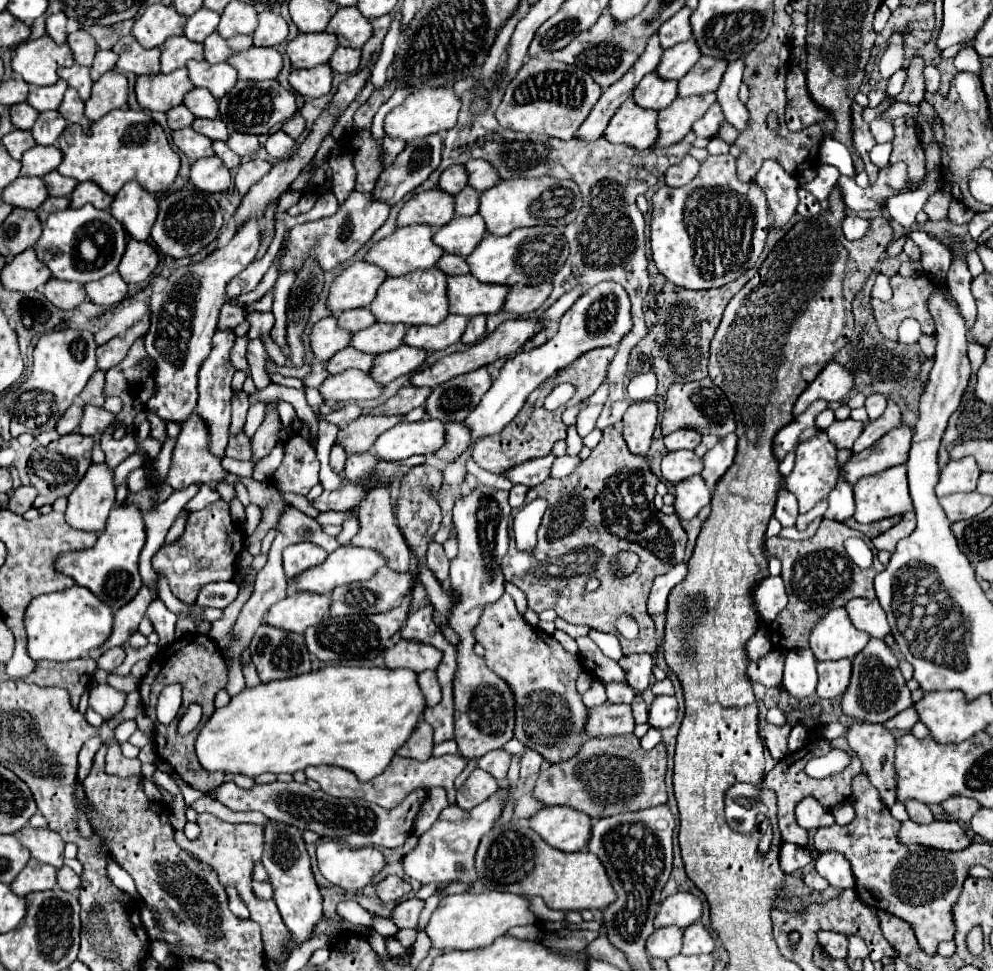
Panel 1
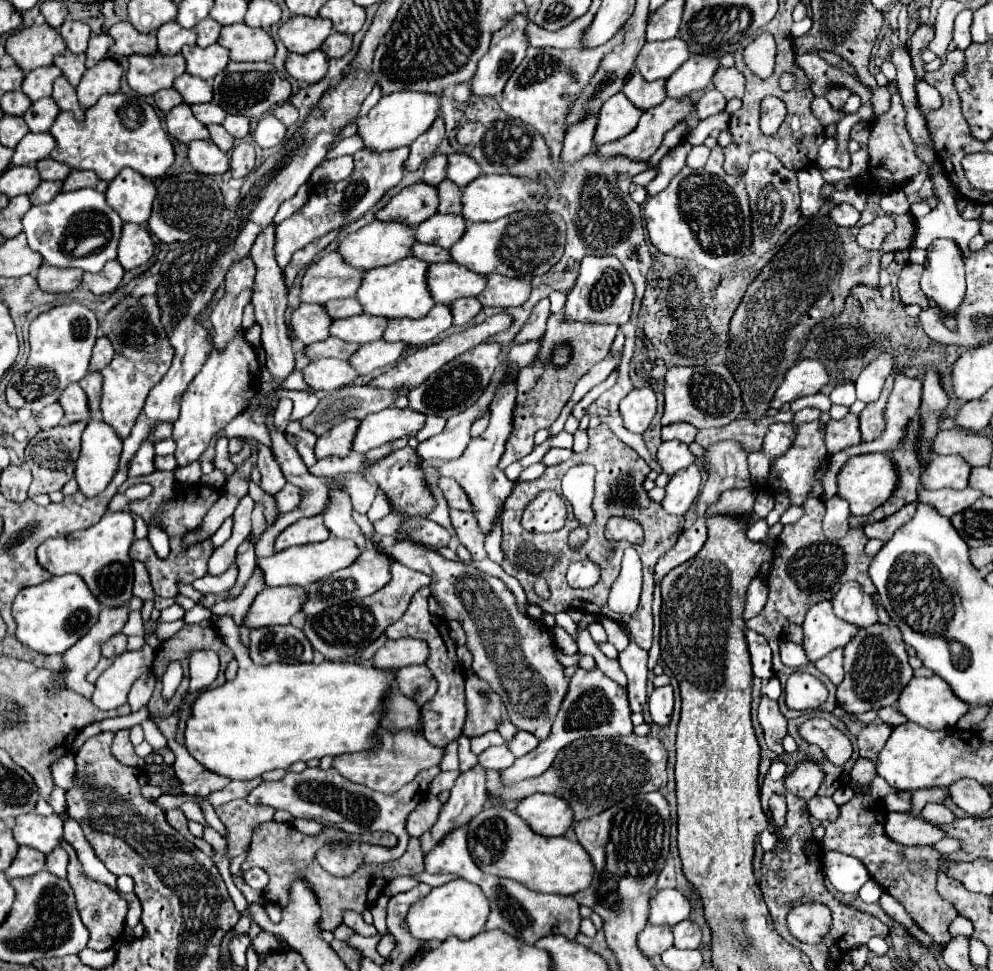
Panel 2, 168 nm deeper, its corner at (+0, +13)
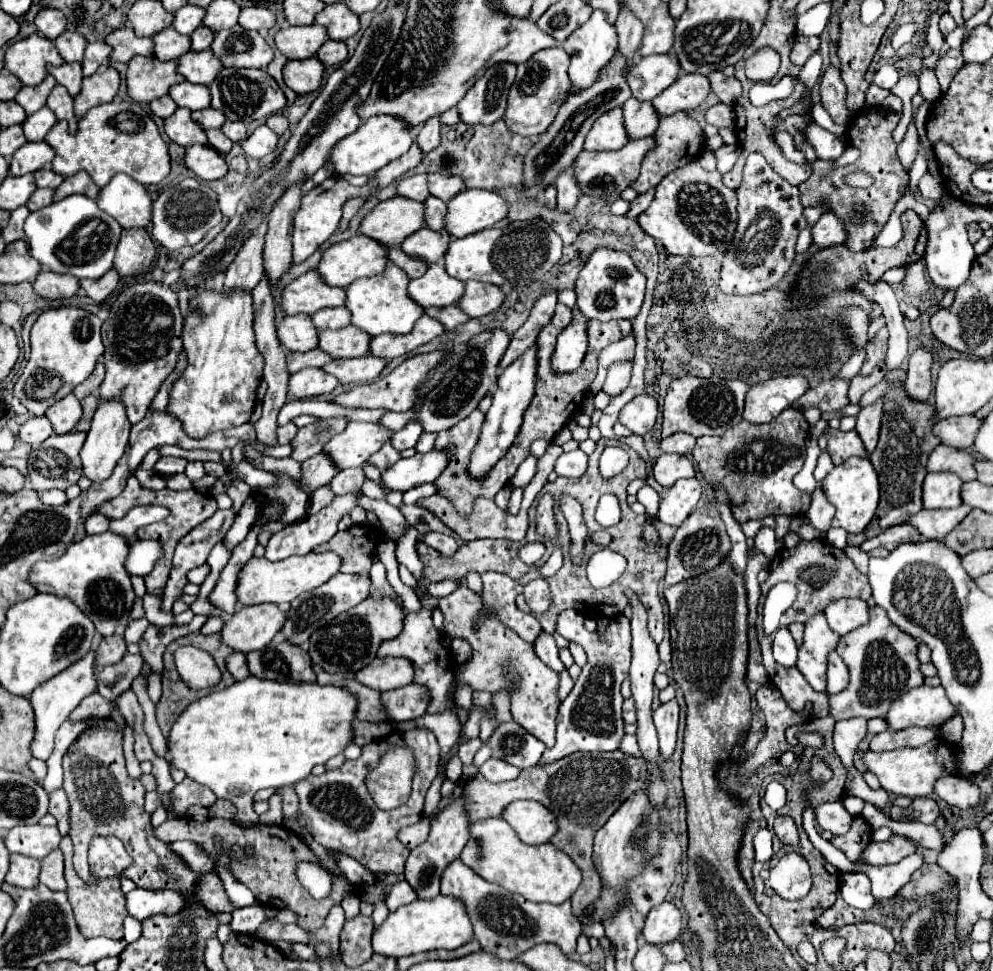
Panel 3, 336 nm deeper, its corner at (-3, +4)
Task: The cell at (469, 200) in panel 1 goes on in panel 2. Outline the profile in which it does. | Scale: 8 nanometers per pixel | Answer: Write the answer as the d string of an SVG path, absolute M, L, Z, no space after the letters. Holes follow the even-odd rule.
M442 180L438 186L438 212L440 214L460 214L462 204L460 204L460 188L454 186L450 180Z

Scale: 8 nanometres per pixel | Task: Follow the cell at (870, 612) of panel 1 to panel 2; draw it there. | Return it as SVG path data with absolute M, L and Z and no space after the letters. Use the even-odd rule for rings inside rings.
M846 582L830 602L834 606L834 614L854 626L866 628L878 620L872 596L862 592L858 582Z

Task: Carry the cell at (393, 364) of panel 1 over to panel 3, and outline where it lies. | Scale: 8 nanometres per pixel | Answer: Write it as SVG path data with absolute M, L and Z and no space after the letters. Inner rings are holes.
M367 355L357 359L337 359L333 365L325 365L323 371L335 375L341 383L369 383L381 375L387 359Z

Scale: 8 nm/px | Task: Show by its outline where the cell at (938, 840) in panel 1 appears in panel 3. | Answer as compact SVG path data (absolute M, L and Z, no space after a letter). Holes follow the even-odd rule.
M891 835L887 841L869 843L869 847L865 849L863 861L869 865L891 865L891 863L899 863L907 855L915 853L915 849L917 849L915 843L909 841L907 837Z

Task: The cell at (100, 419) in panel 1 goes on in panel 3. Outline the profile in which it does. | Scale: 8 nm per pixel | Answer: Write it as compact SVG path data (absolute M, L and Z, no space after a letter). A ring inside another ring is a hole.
M71 393L71 395L63 397L61 401L57 401L57 405L49 407L45 415L53 423L55 433L61 435L61 433L69 433L75 429L75 425L79 423L79 419L83 415L83 409L81 409L79 399Z

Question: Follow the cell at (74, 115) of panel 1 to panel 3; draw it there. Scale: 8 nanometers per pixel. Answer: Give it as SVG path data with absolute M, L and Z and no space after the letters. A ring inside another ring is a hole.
M55 85L49 99L47 99L47 107L57 115L57 119L65 119L69 123L69 131L77 133L79 129L79 119L75 117L73 111L73 97L67 93L65 87Z

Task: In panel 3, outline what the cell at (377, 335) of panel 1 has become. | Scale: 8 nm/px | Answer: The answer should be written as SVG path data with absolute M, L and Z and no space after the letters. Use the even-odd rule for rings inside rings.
M355 325L337 329L337 331L321 331L319 333L319 347L339 359L351 359L351 357L363 357L369 353L371 335L363 329L357 329Z

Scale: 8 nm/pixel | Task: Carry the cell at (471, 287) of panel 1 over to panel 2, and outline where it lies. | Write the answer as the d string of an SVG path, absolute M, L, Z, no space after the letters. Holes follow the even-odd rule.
M440 262L428 266L430 296L438 304L450 304L458 298L478 296L486 286L486 278L458 266L456 262Z

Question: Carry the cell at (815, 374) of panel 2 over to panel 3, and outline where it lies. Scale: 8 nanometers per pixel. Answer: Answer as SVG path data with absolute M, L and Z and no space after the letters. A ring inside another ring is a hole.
M801 375L775 377L765 383L757 383L749 389L745 399L743 419L749 423L769 423L781 411L789 409L809 389L809 381Z

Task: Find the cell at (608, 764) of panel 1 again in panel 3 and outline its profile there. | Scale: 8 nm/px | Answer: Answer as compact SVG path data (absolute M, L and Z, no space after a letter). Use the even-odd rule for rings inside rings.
M611 751L611 753L573 753L561 761L555 761L553 765L547 765L545 769L523 769L517 779L505 781L505 783L491 783L485 777L477 775L465 783L465 795L467 795L467 813L471 821L477 819L489 819L489 817L501 817L503 809L519 799L533 799L543 805L547 805L557 821L559 831L557 837L553 837L553 845L557 845L561 851L565 851L583 871L583 883L581 889L571 897L573 903L573 915L583 913L585 907L589 907L599 897L599 873L591 861L593 853L593 835L599 827L605 825L605 821L621 807L625 799L629 799L637 791L649 789L649 767L645 759L633 757L623 751Z

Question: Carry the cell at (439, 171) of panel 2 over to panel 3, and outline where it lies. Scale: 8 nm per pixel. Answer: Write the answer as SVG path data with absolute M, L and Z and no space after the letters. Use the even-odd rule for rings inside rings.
M421 173L421 175L413 175L413 177L403 179L399 183L399 187L397 187L397 193L403 195L403 197L409 197L409 199L415 199L415 201L425 201L429 197L427 173Z

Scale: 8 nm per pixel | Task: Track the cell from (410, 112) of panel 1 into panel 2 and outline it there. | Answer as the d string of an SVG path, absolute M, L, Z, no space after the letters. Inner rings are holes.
M394 92L388 96L382 96L380 102L370 108L370 112L356 122L358 130L356 134L362 138L364 148L370 152L388 152L400 146L410 146L420 134L424 134L434 118L438 116L440 102L434 94L422 94L422 92Z

